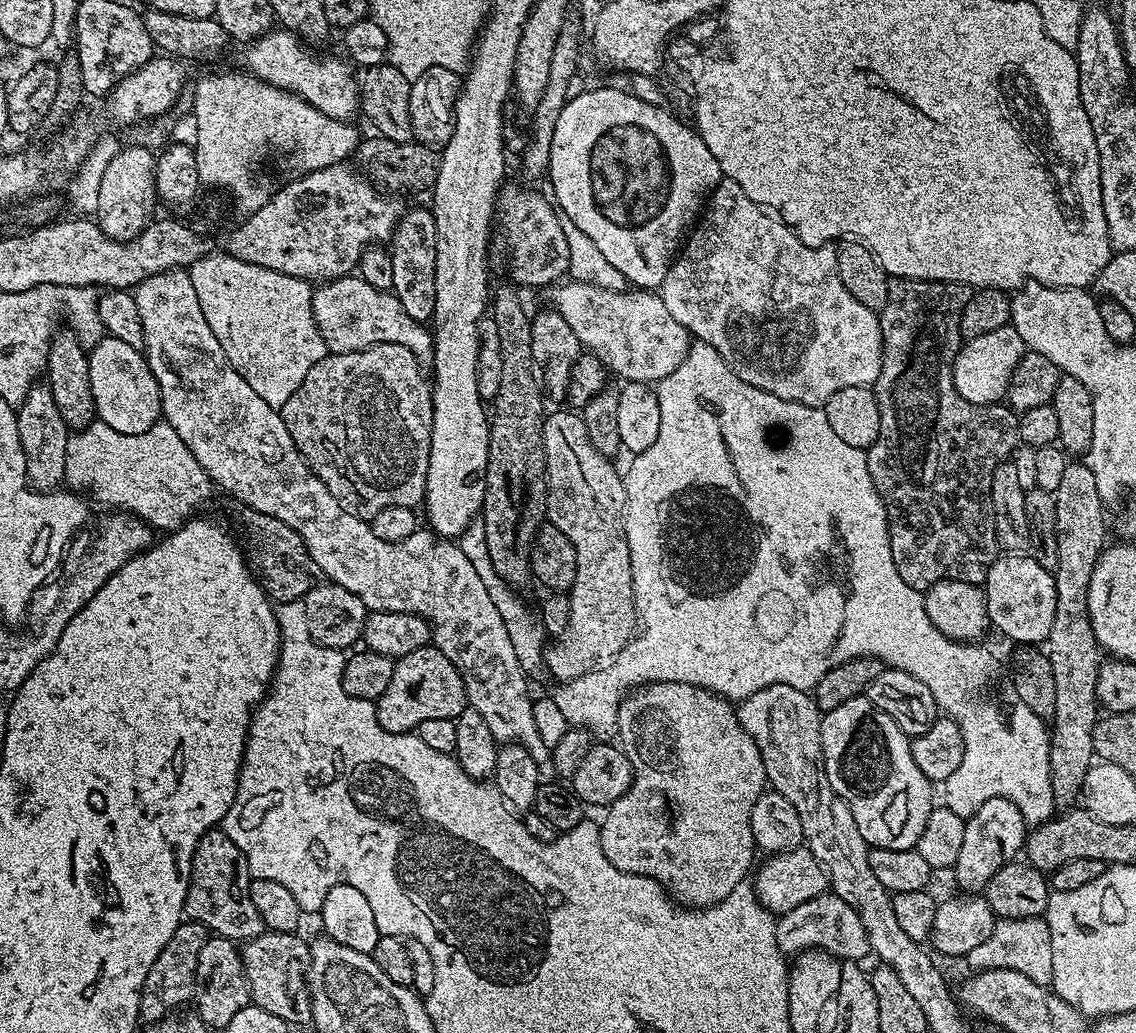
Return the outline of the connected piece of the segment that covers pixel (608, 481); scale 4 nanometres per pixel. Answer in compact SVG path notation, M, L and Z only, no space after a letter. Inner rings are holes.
M567 410L568 412L552 412L549 411L544 418L544 453L546 454L546 474L548 475L548 511L546 513L547 519L554 525L558 526L558 530L562 530L562 534L566 534L566 538L570 538L570 542L574 542L574 550L576 551L576 573L574 574L574 582L572 583L570 589L570 595L568 597L569 606L570 606L570 618L569 618L569 626L568 629L565 630L564 635L559 637L556 649L549 651L546 656L546 664L548 660L548 664L553 668L554 671L557 672L558 675L561 676L561 681L567 682L569 680L573 680L574 678L578 678L579 676L584 676L588 672L595 672L598 668L606 668L612 662L612 657L619 654L623 648L632 640L633 636L636 635L638 631L638 617L636 615L636 595L634 594L634 582L632 581L632 562L630 560L630 550L628 549L628 538L624 533L624 509L628 503L628 499L626 498L626 490L624 489L624 476L621 473L616 473L616 468L612 465L613 461L606 457L601 453L598 449L596 449L595 445L590 442L590 438L588 437L588 430L586 426L586 422L584 421L583 415L579 411L576 410Z

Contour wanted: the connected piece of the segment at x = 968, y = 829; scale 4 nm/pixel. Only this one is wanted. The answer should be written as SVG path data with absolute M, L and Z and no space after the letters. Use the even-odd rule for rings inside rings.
M1004 796L991 797L989 801L984 801L976 812L967 817L964 825L962 850L954 865L957 885L964 890L987 889L988 880L998 874L1003 864L1021 855L1029 831L1029 825L1025 824L1015 802Z

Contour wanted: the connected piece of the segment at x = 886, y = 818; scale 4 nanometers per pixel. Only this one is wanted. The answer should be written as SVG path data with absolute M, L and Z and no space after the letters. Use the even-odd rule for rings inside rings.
M867 695L855 696L850 702L842 702L842 706L823 713L820 733L829 782L833 790L847 800L865 842L869 846L896 850L915 848L918 838L922 838L922 830L926 830L926 818L930 818L934 807L934 784L918 768L912 753L912 740L900 729L900 721L877 701L869 700Z

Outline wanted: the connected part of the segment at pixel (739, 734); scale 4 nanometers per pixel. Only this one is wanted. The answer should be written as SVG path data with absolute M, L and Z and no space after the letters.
M682 682L646 684L629 691L621 702L620 707L616 709L616 717L620 723L619 735L621 737L623 735L632 736L632 748L630 747L632 784L626 790L626 794L622 794L618 799L607 805L605 812L608 813L605 814L604 820L602 819L600 824L602 850L606 855L613 857L616 865L624 872L633 872L639 876L654 878L663 886L664 891L668 893L669 897L677 905L689 910L695 910L709 908L718 902L722 902L726 898L726 894L730 894L730 890L734 890L736 884L745 883L747 876L744 875L748 871L750 871L749 873L753 871L752 852L755 853L757 847L756 839L750 826L750 814L754 810L760 795L766 791L766 781L768 779L764 769L763 754L760 752L755 738L740 725L737 709L729 701L725 700L723 696L718 696L715 692L705 688L690 686Z

